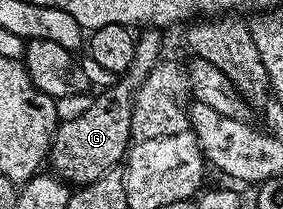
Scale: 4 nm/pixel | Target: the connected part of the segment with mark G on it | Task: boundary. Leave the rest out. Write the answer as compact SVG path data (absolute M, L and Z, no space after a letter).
M145 28L136 35L135 60L130 64L127 73L115 85L100 91L98 98L90 101L87 112L83 116L75 116L75 120L67 120L58 125L57 133L49 143L47 155L48 165L56 177L80 188L99 180L110 173L117 161L126 157L131 146L131 112L133 111L133 95L145 83L145 77L156 70L161 58L161 34L157 28Z

